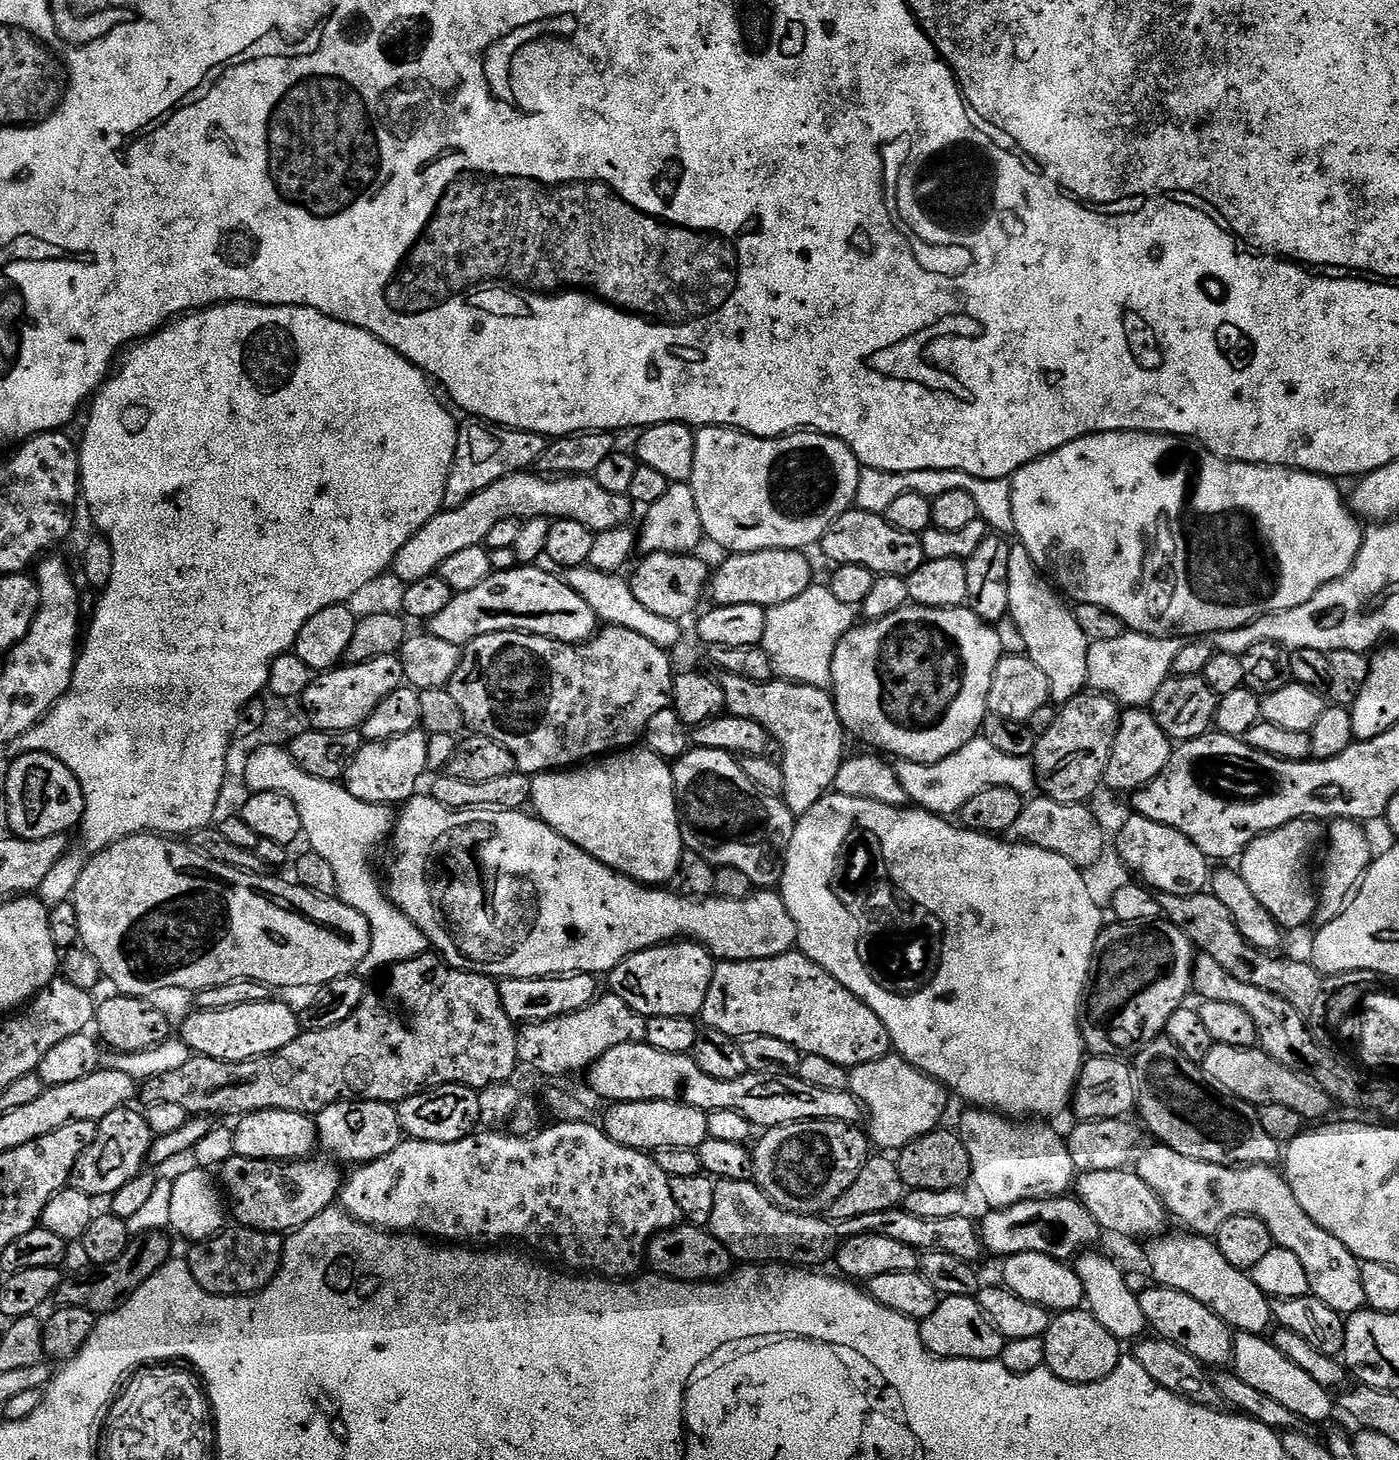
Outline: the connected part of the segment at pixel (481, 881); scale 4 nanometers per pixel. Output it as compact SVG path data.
M417 794L399 809L398 819L390 837L390 844L396 847L396 861L388 872L386 895L397 908L402 909L424 932L429 945L442 957L445 964L460 968L464 972L480 972L483 976L493 978L538 978L539 976L567 976L574 972L591 972L593 974L611 973L630 954L647 948L657 948L659 944L671 944L683 938L688 942L701 944L717 961L726 960L765 960L793 951L796 943L796 923L786 910L786 902L776 890L756 890L751 896L741 900L724 900L721 896L711 898L693 898L687 894L675 896L664 892L663 887L637 884L629 876L615 872L610 866L598 862L586 850L574 846L562 834L554 831L549 824L534 817L526 817L517 811L506 812L491 808L447 808L437 802L431 794Z

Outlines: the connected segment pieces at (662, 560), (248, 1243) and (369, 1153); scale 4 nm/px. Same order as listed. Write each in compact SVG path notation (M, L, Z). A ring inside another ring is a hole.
M652 552L645 555L644 561L631 569L633 572L632 576L630 575L630 583L634 598L638 598L638 602L642 602L646 610L651 610L661 618L684 622L692 611L695 613L701 607L699 604L706 600L706 593L710 588L710 567L698 557L696 554L675 552Z
M228 1226L211 1240L193 1243L186 1259L198 1286L211 1296L252 1296L278 1274L284 1257L284 1241L285 1237L275 1232Z
M349 1098L336 1104L328 1104L316 1113L316 1138L319 1151L333 1156L340 1164L359 1166L378 1158L386 1158L402 1143L400 1113L386 1102Z

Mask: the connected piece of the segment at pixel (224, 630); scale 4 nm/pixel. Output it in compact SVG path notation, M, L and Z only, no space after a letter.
M218 304L215 308L206 308L173 319L171 323L161 328L159 332L155 332L153 336L139 341L123 357L123 360L119 367L104 381L104 385L100 387L99 392L92 397L90 407L87 409L87 412L89 411L88 425L84 428L84 437L79 437L78 440L82 504L83 507L84 504L88 507L88 512L92 515L93 522L96 523L95 531L108 540L110 550L114 550L114 574L110 574L110 582L99 593L100 601L96 604L96 613L92 616L92 625L89 628L87 625L86 635L83 637L82 647L79 649L76 658L76 669L72 671L72 681L66 690L66 694L50 709L47 716L39 724L35 724L26 734L14 738L6 748L6 752L10 754L9 757L12 758L25 756L31 752L50 754L54 758L58 758L58 762L62 762L62 766L66 766L66 770L70 770L82 786L82 794L84 795L82 829L84 828L84 852L86 855L83 856L76 850L69 851L67 856L60 859L58 866L54 866L54 870L50 870L50 874L46 874L38 895L48 905L49 909L59 904L69 903L75 897L78 878L82 878L86 857L91 858L97 852L104 852L112 844L125 840L127 836L163 834L169 838L188 838L191 837L193 832L209 827L217 819L216 807L220 804L220 795L224 792L224 779L228 776L228 747L234 744L240 712L250 701L261 695L260 691L263 693L267 689L270 666L274 662L274 658L278 658L283 652L291 652L295 649L296 639L302 630L302 626L306 626L306 622L310 622L310 618L314 618L314 614L318 614L318 610L326 610L326 606L334 606L335 604L348 604L351 596L357 593L362 586L391 569L396 560L396 555L403 550L406 542L410 542L410 538L414 538L414 534L418 534L418 530L422 530L422 526L426 526L426 522L430 522L430 518L434 518L436 513L444 508L446 478L450 474L450 466L454 462L454 450L456 449L458 420L455 420L444 409L445 401L443 399L440 401L432 393L433 385L430 383L429 377L425 376L419 368L415 368L405 356L398 354L378 338L374 338L374 334L370 334L358 326L338 322L313 308L265 306L263 304Z

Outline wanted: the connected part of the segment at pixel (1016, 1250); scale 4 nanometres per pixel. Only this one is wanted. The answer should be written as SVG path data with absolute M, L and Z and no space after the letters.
M1067 1195L1050 1200L1027 1200L1014 1206L993 1208L985 1213L978 1220L980 1241L984 1244L985 1253L993 1252L999 1258L1033 1252L1068 1262L1081 1252L1099 1245L1096 1243L1102 1237L1102 1229L1090 1210L1086 1210L1086 1206L1082 1206L1079 1200Z

